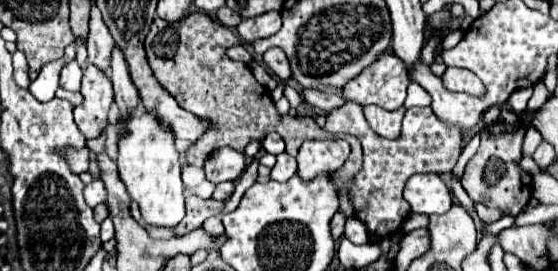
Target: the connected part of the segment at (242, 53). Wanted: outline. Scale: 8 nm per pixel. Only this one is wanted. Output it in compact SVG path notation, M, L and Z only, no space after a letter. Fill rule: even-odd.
M238 44L234 48L228 48L228 54L230 54L232 60L240 60L244 64L250 64L250 60L252 60L252 54L242 44Z

